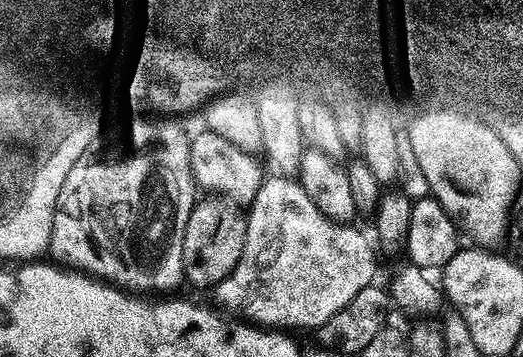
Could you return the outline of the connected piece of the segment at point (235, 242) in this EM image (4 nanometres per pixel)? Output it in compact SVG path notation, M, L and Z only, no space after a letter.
M206 196L206 199L199 199L189 214L188 224L185 225L184 243L182 247L183 270L185 281L196 288L213 289L222 279L226 279L234 270L236 264L243 254L244 240L246 239L247 228L243 211L221 196Z

